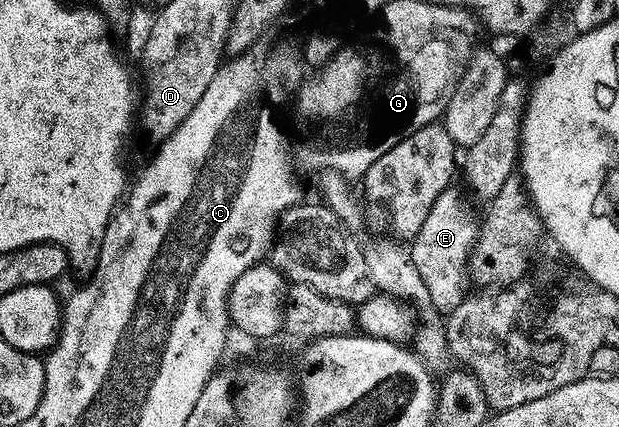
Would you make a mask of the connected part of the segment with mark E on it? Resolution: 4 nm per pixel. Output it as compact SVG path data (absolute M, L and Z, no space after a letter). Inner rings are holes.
M454 188L444 190L408 246L418 276L422 276L422 284L426 284L426 292L430 292L430 300L441 316L452 314L454 308L458 308L458 304L464 302L468 256L478 229L455 190Z

